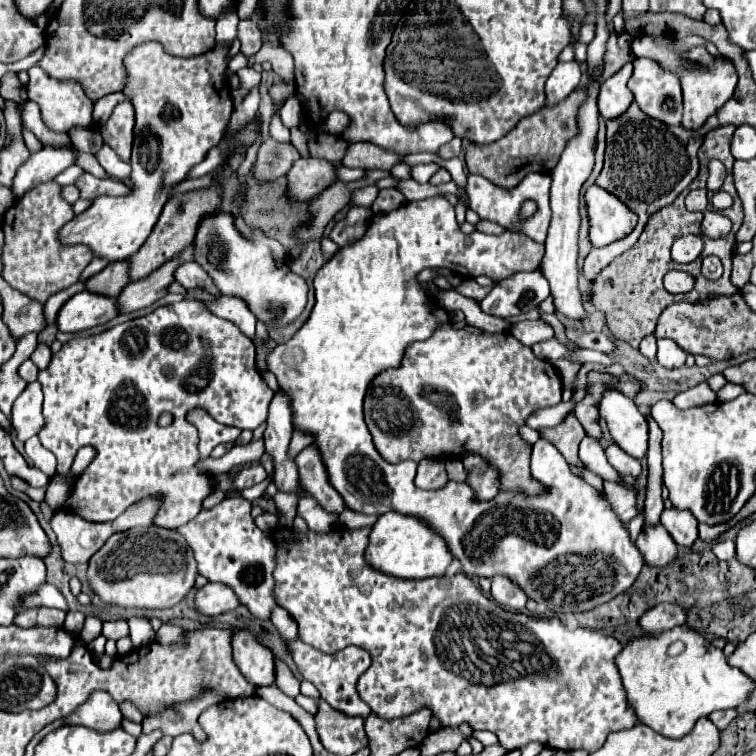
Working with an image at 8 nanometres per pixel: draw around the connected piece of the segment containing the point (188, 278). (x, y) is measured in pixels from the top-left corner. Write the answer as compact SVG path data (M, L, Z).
M184 262L184 266L180 266L180 270L176 270L176 282L180 282L184 288L206 288L208 292L216 294L216 288L212 286L210 276L196 264L196 262Z

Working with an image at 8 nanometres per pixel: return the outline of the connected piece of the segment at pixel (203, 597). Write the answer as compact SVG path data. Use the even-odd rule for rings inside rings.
M206 584L198 588L194 596L194 606L202 616L218 616L222 612L234 610L238 606L236 594L222 584Z

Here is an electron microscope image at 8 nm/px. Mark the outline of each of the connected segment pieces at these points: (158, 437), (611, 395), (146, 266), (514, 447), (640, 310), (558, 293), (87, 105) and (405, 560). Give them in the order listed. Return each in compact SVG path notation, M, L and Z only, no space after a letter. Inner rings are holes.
M190 298L156 308L142 318L124 322L102 334L66 342L62 350L52 356L48 368L38 372L38 380L44 392L44 426L38 438L42 446L56 456L56 472L66 474L82 446L90 444L98 452L84 474L74 482L72 496L64 510L90 522L108 522L120 516L132 502L160 494L164 504L154 524L170 530L192 520L214 486L208 474L194 468L200 460L198 430L186 420L188 412L192 408L204 408L214 420L220 420L220 424L254 430L266 420L268 404L274 396L256 370L256 348L252 340L230 320L214 316L204 302ZM166 410L174 414L174 422L170 428L160 428L156 420Z
M606 388L598 402L598 414L606 420L610 436L624 452L638 460L646 456L648 424L632 398L628 400L618 390Z
M210 186L210 188L202 188L202 190L194 190L194 192L186 192L186 194L174 194L168 204L164 206L152 234L148 236L148 240L144 242L144 246L130 258L128 262L128 276L130 282L146 278L152 270L156 270L158 266L162 266L164 262L168 262L170 258L174 258L176 254L180 254L192 240L196 234L196 226L198 226L198 218L204 218L204 214L214 212L214 208L222 208L222 200L220 200L220 188L218 186Z
M448 322L440 326L428 340L414 342L406 348L404 362L398 370L386 370L378 374L364 398L364 418L374 438L374 446L380 456L398 464L404 460L420 462L424 458L462 460L468 454L480 454L500 474L500 490L544 494L544 486L530 474L532 444L522 440L520 426L526 418L548 406L562 402L562 382L550 362L538 360L534 352L518 342L510 332L490 334L472 326L452 328Z
M722 126L722 128L716 128L716 130L710 130L706 136L704 136L704 142L698 150L698 158L700 158L700 174L698 178L676 198L676 202L672 202L670 206L664 206L664 210L658 210L658 214L652 214L652 218L648 220L648 226L644 228L642 236L638 238L638 242L628 250L624 252L622 256L618 256L616 260L612 260L612 264L608 264L592 282L592 292L590 292L590 302L604 314L606 318L606 326L610 328L610 332L628 342L632 348L638 348L640 346L640 340L646 338L648 334L654 332L656 328L656 322L660 318L660 314L670 306L670 304L676 304L676 302L690 302L690 304L696 304L696 302L704 302L708 300L712 294L724 294L724 296L732 296L734 292L738 292L738 288L732 286L730 282L730 268L732 268L732 250L734 250L734 234L736 230L740 228L742 224L742 204L740 204L740 198L736 194L736 188L734 188L734 180L732 180L732 164L734 164L734 156L730 154L730 140L732 140L732 134L734 134L736 126ZM718 158L724 166L726 166L726 180L724 180L724 186L722 190L728 192L732 198L734 198L734 204L726 210L722 210L724 216L728 216L732 220L732 232L720 240L710 240L710 238L704 238L704 250L702 254L690 262L690 264L678 264L670 258L670 246L676 238L680 236L686 236L686 234L696 234L700 236L700 222L702 222L702 212L688 212L686 206L684 206L684 198L690 190L694 188L704 188L706 184L706 178L708 178L708 162ZM706 256L718 256L724 264L724 274L718 278L718 280L706 280L702 274L700 274L700 264L702 264L702 258ZM670 270L682 270L682 272L688 272L694 276L694 288L686 294L670 294L664 284L662 284L662 278L666 272Z
M600 84L592 86L592 94L588 94L588 102L584 102L584 106L580 106L580 114L578 114L580 134L576 134L576 138L572 138L572 142L568 142L556 168L550 174L552 176L552 190L550 190L552 222L550 222L550 230L548 230L548 238L546 238L546 256L540 266L542 274L550 282L556 310L568 318L578 318L578 320L584 318L584 308L582 308L582 300L580 300L580 292L578 292L578 266L576 266L576 258L578 258L576 238L578 238L578 226L580 226L578 196L580 196L582 184L586 182L586 178L590 176L590 172L594 168L594 142L596 142L596 134L598 134L598 116L600 116L598 106L596 106L598 92L600 92Z
M32 66L28 70L28 76L30 76L30 82L26 86L28 98L34 100L40 106L42 120L44 120L44 124L50 130L62 132L62 134L70 134L72 128L92 128L94 126L94 118L92 118L94 102L84 94L80 84L76 84L76 82L58 82L54 78L50 78L38 66Z
M386 512L376 520L368 536L364 558L374 570L400 580L424 580L442 576L454 560L446 548L446 542L436 532L424 526L424 522L420 522L418 518L402 516L398 512Z

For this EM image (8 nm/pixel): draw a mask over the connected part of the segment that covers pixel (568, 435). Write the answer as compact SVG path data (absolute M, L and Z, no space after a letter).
M570 414L562 424L558 424L556 428L544 428L540 430L542 438L550 440L566 458L566 462L570 466L578 466L584 468L584 464L578 458L578 444L584 438L584 428L582 424L576 420L574 414Z

